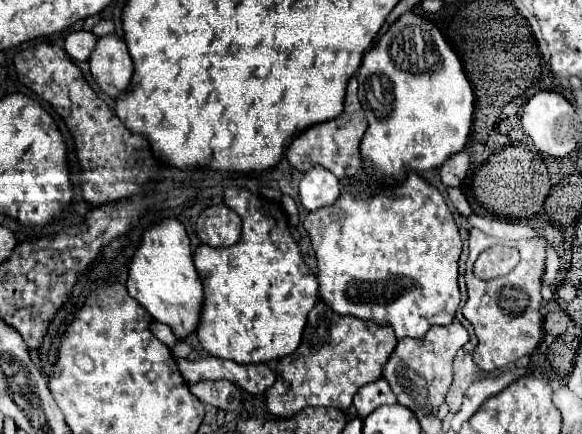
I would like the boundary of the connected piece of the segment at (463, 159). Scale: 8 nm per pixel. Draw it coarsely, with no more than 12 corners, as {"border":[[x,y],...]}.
{"border":[[465,151],[441,165],[441,179],[457,187],[471,165]]}

